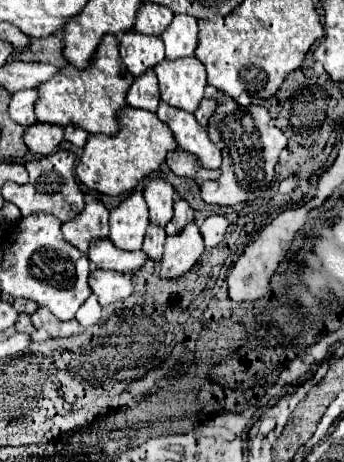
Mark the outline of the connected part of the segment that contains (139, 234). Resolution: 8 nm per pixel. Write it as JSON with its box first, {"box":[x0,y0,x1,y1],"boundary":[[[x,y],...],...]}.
{"box":[110,192,148,250],"boundary":[[[132,192],[110,212],[110,240],[122,250],[142,250],[148,228],[148,206],[142,192]]]}

